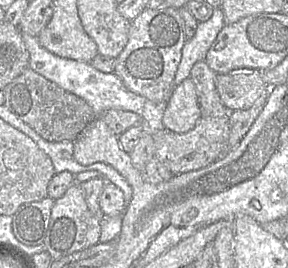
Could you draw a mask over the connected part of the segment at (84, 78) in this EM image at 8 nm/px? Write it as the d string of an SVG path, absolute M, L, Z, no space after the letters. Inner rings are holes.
M22 32L24 44L30 54L29 68L62 89L82 98L96 116L110 109L131 111L141 116L143 125L151 134L164 130L162 118L167 103L156 103L129 91L115 73L103 73L90 63L59 57L41 46L35 36Z

